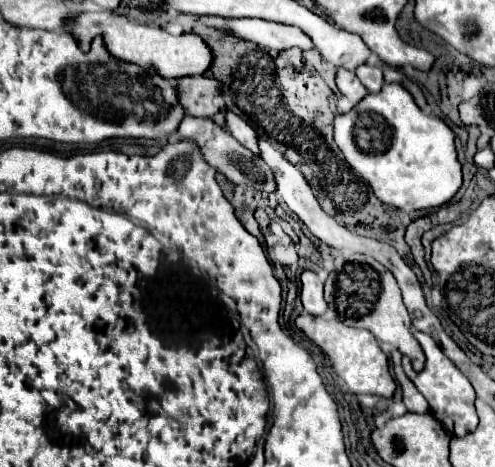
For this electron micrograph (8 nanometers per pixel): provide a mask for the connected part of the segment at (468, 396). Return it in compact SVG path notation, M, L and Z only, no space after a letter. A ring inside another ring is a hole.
M418 330L412 332L414 338L420 342L424 354L426 354L426 366L424 370L416 372L408 360L408 356L402 358L402 366L404 366L404 372L406 376L414 382L414 386L422 392L422 396L428 400L430 404L430 412L432 416L436 416L436 420L446 428L446 432L450 436L466 436L470 434L476 426L478 426L478 416L476 416L476 410L474 410L474 388L472 384L468 382L468 378L444 356L444 352L440 350L440 346L428 336L428 334L422 334Z

